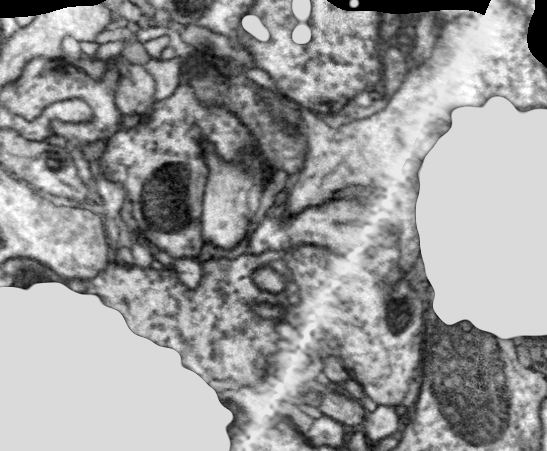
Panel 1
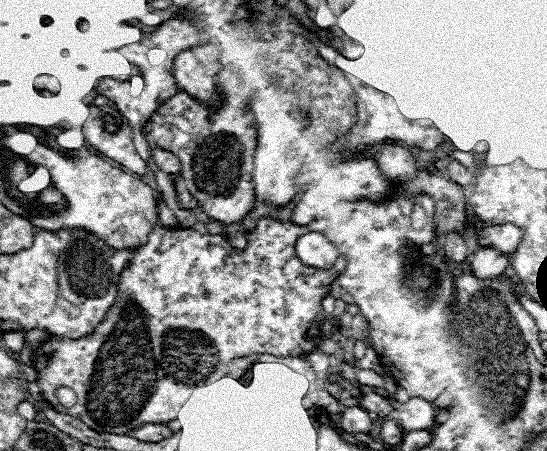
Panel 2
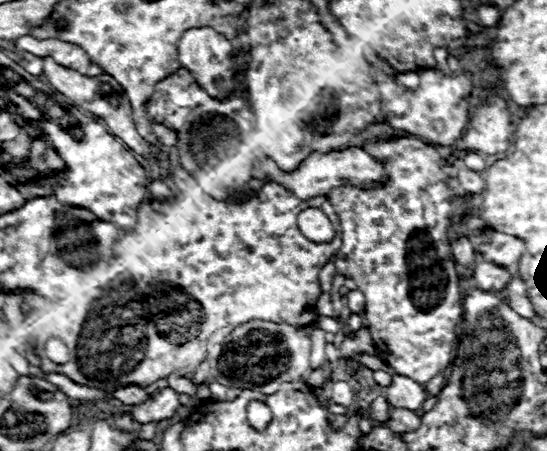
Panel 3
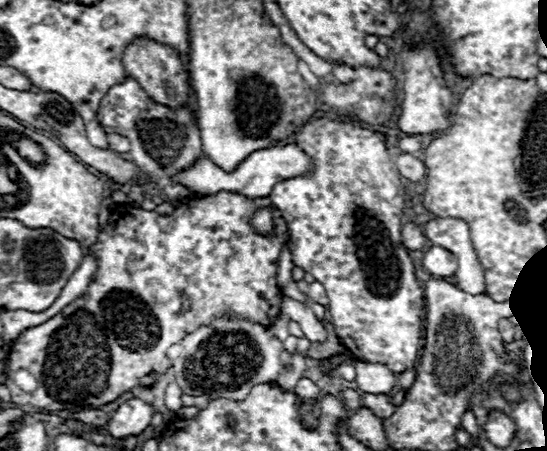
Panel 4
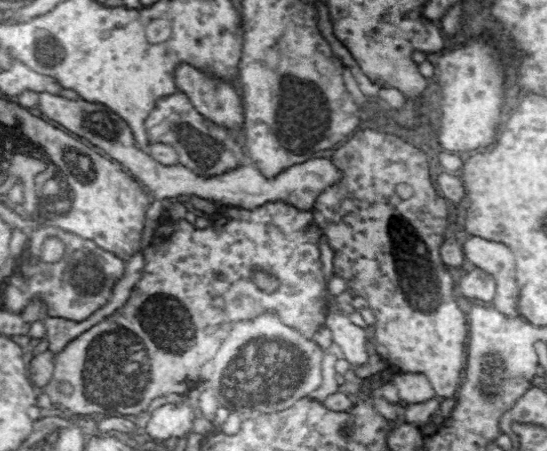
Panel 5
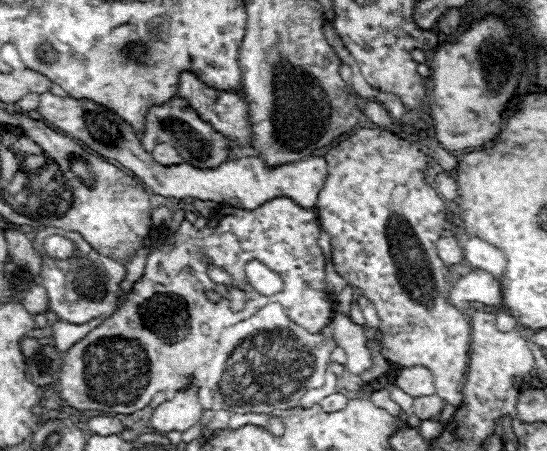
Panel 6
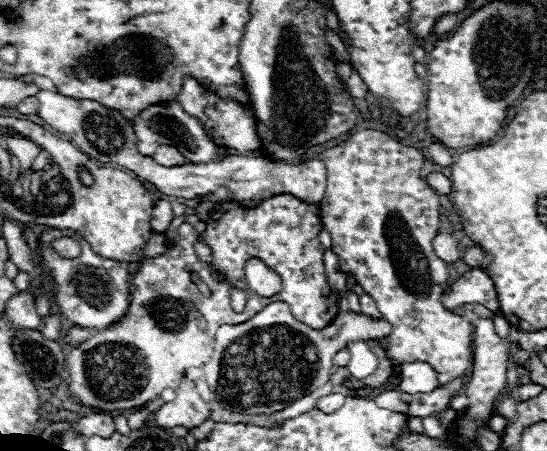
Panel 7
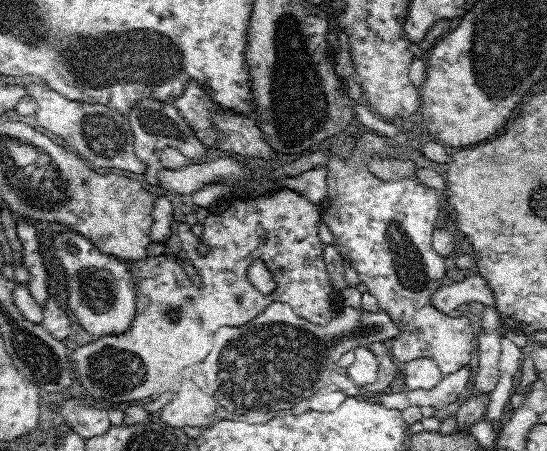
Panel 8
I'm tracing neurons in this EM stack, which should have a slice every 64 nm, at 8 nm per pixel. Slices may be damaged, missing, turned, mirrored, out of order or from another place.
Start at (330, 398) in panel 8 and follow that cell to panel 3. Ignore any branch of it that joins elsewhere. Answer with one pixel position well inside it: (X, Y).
(342, 394)

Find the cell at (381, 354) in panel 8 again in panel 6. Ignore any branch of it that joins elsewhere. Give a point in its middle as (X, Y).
(381, 367)

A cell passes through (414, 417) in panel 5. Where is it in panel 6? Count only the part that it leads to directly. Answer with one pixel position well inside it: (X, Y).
(424, 408)

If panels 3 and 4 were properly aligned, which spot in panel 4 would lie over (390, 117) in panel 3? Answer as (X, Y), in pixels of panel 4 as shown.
(328, 111)

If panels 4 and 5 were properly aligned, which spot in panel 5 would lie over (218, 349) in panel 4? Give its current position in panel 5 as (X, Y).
(257, 362)

